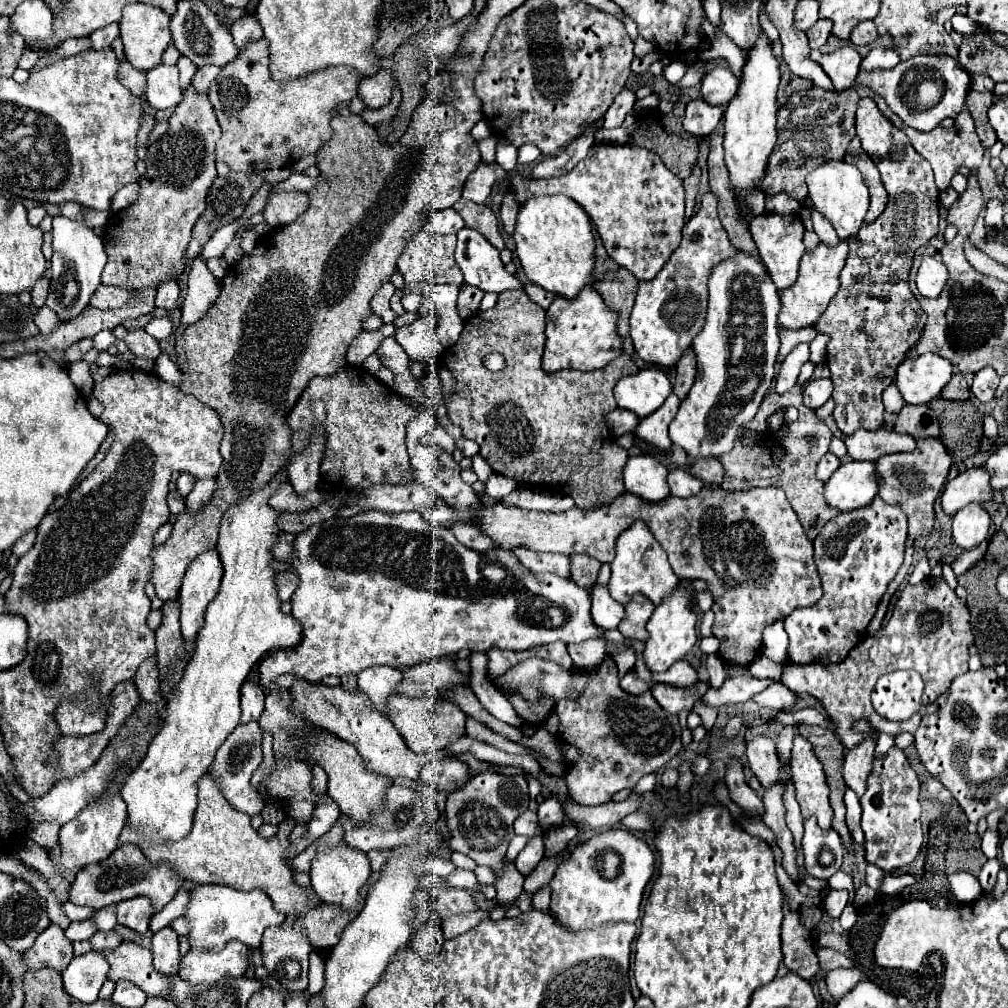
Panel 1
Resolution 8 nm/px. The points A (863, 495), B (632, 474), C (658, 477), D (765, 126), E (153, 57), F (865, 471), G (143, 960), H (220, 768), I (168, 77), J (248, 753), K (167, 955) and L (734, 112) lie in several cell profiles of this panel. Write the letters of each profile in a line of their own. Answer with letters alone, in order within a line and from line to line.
A F
B C
D L
E
G
H J
I
K

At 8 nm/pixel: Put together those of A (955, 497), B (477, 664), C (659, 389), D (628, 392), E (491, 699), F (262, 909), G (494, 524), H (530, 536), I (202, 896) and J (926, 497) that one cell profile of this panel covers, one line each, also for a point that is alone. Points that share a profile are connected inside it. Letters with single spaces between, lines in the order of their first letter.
A
B E
C D
F I
G H
J

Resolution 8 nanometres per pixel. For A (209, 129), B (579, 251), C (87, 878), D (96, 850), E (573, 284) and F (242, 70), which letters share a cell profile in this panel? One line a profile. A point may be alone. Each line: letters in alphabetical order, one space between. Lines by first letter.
A
B E
C
D
F

